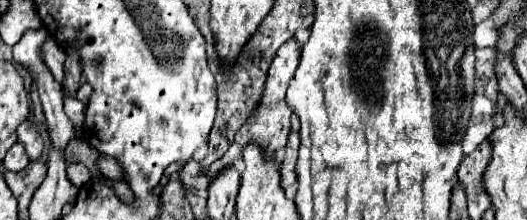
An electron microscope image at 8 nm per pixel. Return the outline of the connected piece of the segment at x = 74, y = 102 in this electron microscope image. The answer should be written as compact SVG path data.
M65 94L63 99L63 109L65 114L77 127L83 127L86 105L74 97Z

